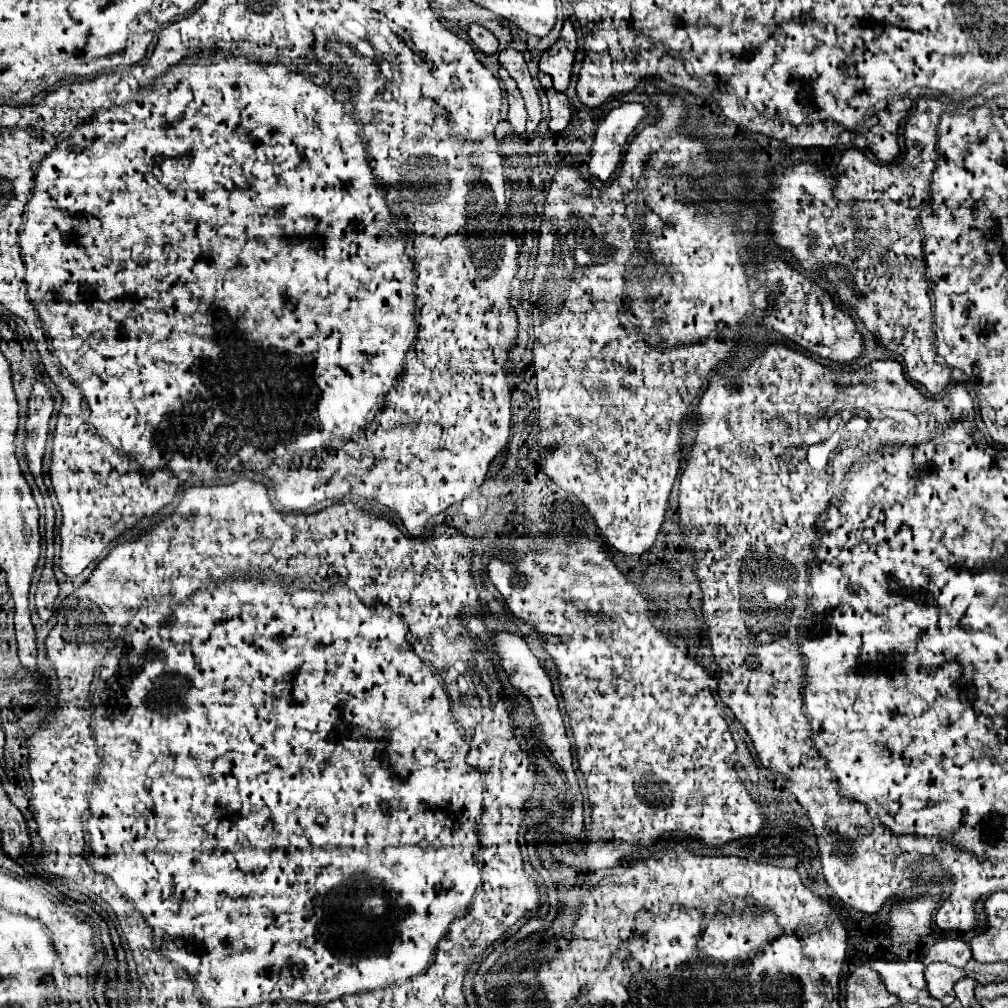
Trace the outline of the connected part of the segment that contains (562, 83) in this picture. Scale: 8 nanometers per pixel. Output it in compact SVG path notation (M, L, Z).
M567 22L567 26L561 32L561 38L549 50L545 50L545 54L539 60L539 70L551 74L553 86L559 92L565 92L569 88L575 50L577 50L577 34L573 30L573 24Z

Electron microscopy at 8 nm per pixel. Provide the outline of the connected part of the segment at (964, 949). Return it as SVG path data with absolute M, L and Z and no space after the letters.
M941 940L929 948L923 962L925 964L947 962L947 964L953 964L957 968L963 968L971 958L973 958L973 954L971 954L971 948L967 942L963 942L963 940Z

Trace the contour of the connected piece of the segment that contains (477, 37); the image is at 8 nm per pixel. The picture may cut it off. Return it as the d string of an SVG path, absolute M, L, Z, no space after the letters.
M471 26L469 38L473 40L473 44L475 44L485 56L493 56L493 54L497 54L497 50L499 50L497 38L495 38L489 30L485 30L485 28L481 28L481 26Z

